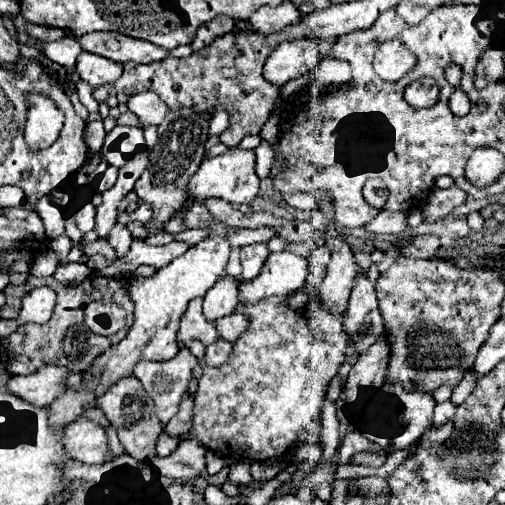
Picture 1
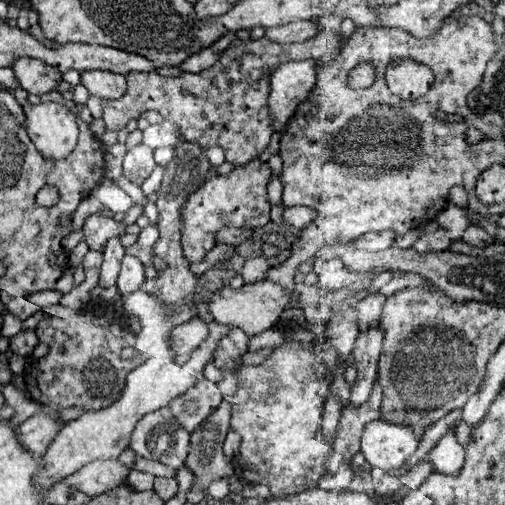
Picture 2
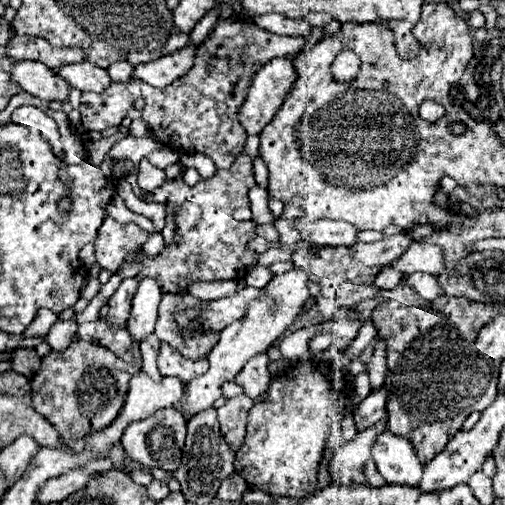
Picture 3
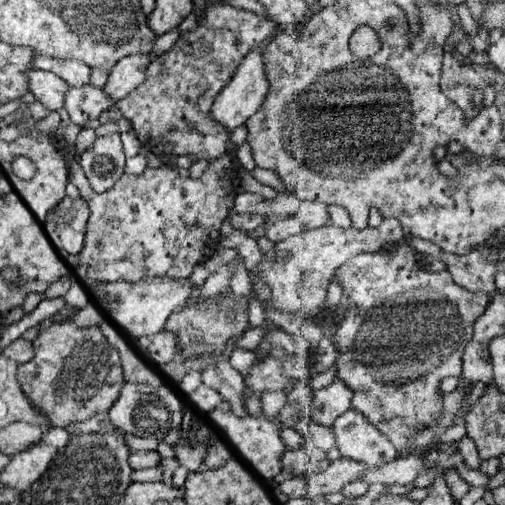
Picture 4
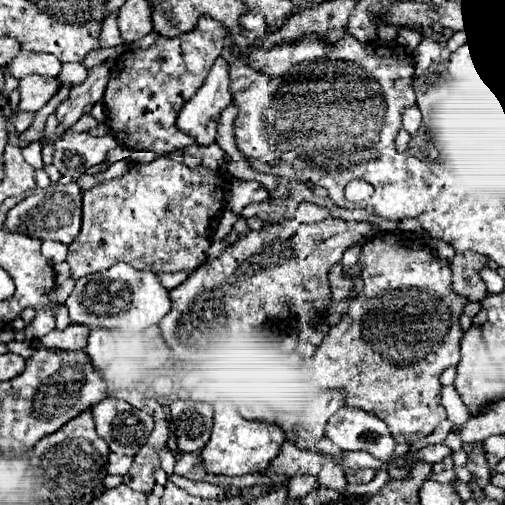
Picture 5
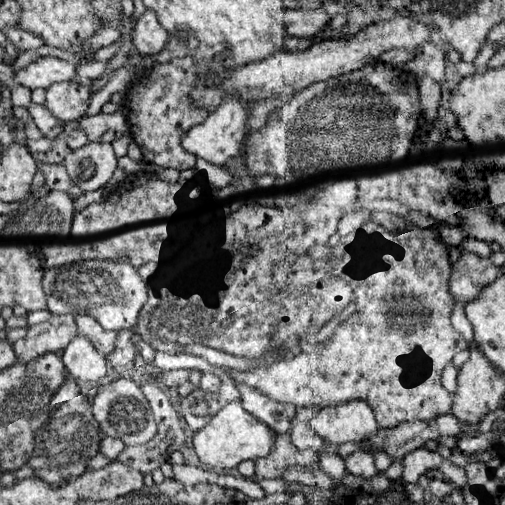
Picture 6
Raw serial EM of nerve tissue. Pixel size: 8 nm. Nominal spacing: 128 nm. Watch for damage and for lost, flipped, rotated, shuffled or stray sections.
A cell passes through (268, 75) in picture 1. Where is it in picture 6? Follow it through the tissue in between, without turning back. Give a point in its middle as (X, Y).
(220, 138)

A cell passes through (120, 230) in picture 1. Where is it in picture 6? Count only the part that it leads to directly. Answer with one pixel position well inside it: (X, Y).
(83, 362)

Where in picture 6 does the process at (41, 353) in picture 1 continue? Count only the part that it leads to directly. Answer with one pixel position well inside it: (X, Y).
(3, 407)

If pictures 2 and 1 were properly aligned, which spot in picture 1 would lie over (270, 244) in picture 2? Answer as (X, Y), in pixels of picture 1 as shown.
(261, 230)

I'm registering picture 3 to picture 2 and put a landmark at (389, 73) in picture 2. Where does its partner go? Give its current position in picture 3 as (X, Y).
(371, 64)

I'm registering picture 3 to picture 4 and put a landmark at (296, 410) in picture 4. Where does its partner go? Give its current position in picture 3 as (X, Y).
(328, 435)

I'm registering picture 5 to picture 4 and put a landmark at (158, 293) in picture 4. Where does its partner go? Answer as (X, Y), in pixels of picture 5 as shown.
(162, 280)

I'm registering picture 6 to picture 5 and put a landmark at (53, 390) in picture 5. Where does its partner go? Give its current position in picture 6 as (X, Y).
(35, 373)

